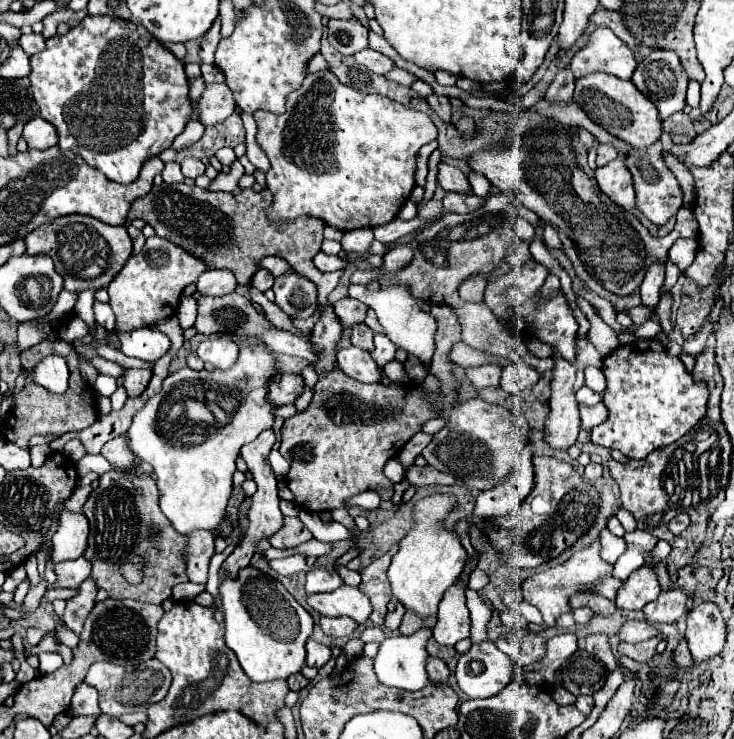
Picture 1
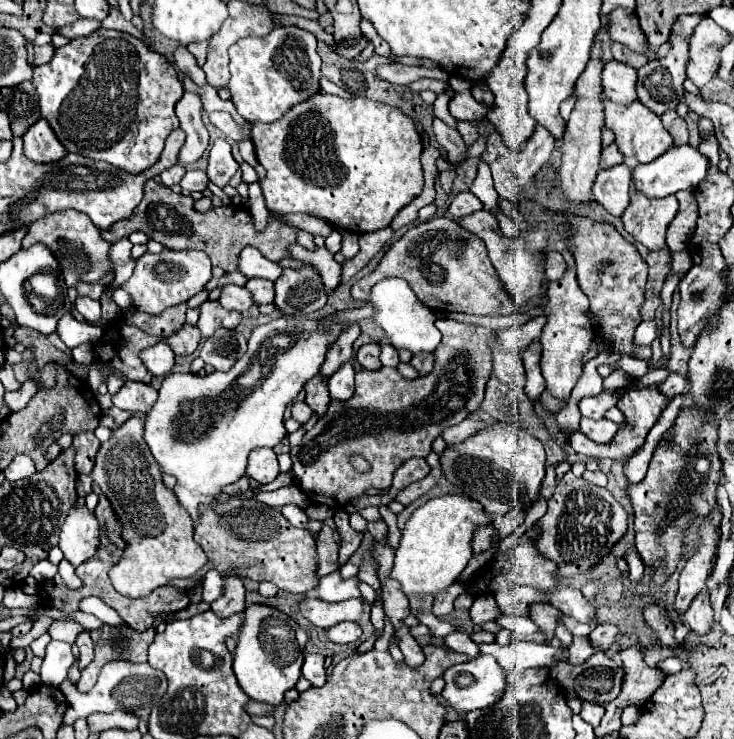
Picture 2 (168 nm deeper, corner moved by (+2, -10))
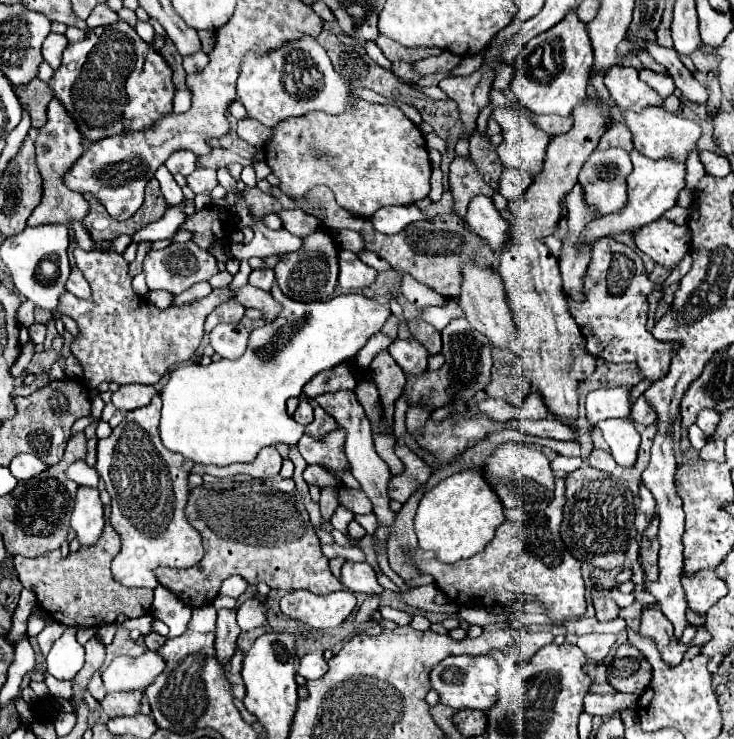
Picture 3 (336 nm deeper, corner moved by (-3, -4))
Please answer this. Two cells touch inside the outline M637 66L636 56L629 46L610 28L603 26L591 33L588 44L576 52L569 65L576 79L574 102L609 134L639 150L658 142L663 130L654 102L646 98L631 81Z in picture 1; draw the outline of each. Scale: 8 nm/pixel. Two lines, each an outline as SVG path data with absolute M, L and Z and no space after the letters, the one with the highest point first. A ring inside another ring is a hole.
M603 26L591 33L588 44L576 52L569 65L575 79L605 73L629 81L637 66L636 56L629 46Z
M594 73L590 77L576 79L574 90L576 102L585 114L619 140L632 148L644 149L661 138L662 121L654 102L646 98L629 80L612 77L611 74Z

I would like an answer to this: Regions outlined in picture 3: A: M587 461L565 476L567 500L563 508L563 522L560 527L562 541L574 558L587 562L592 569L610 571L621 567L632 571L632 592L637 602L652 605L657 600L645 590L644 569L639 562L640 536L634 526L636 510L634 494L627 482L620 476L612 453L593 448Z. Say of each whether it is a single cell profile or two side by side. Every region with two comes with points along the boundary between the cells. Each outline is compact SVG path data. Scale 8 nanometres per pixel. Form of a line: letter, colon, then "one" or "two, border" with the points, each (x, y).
A: two, border (585, 462), (597, 469), (615, 473)

